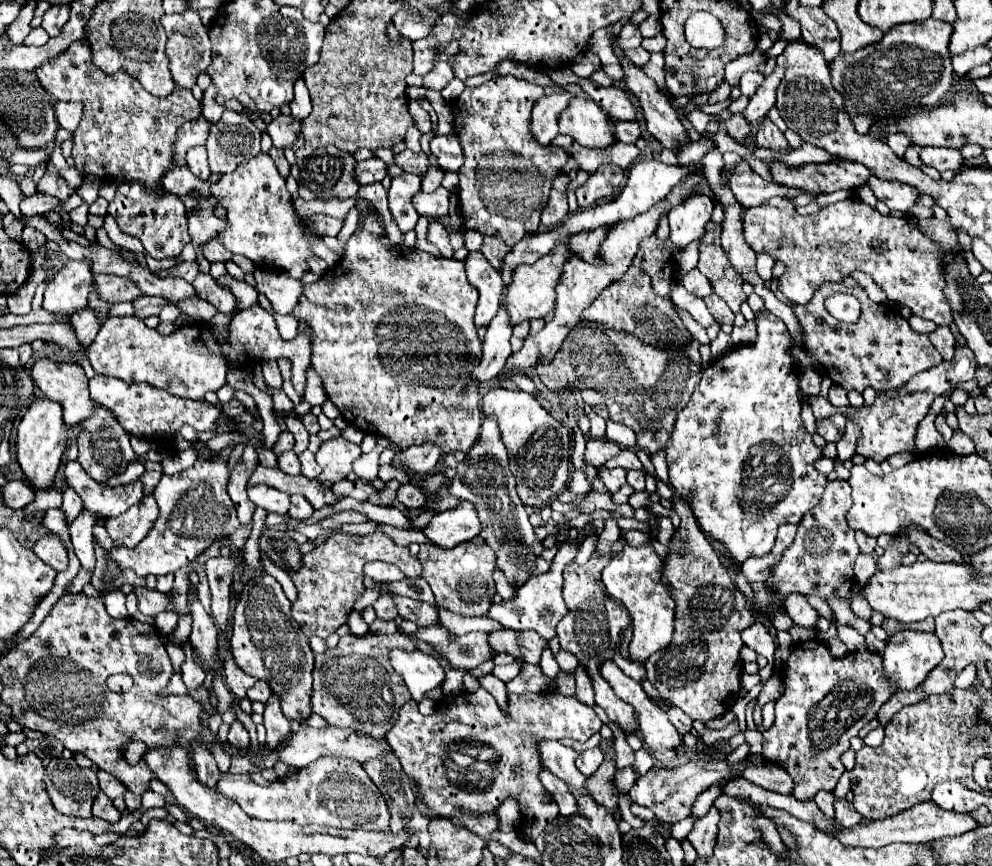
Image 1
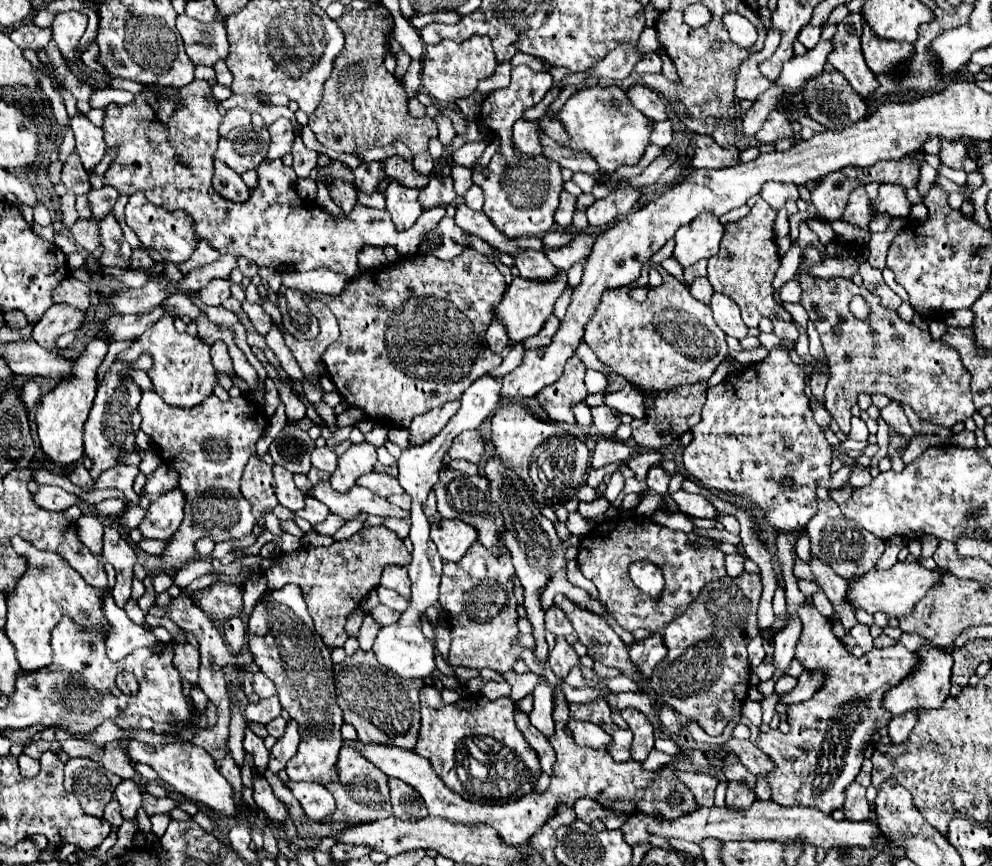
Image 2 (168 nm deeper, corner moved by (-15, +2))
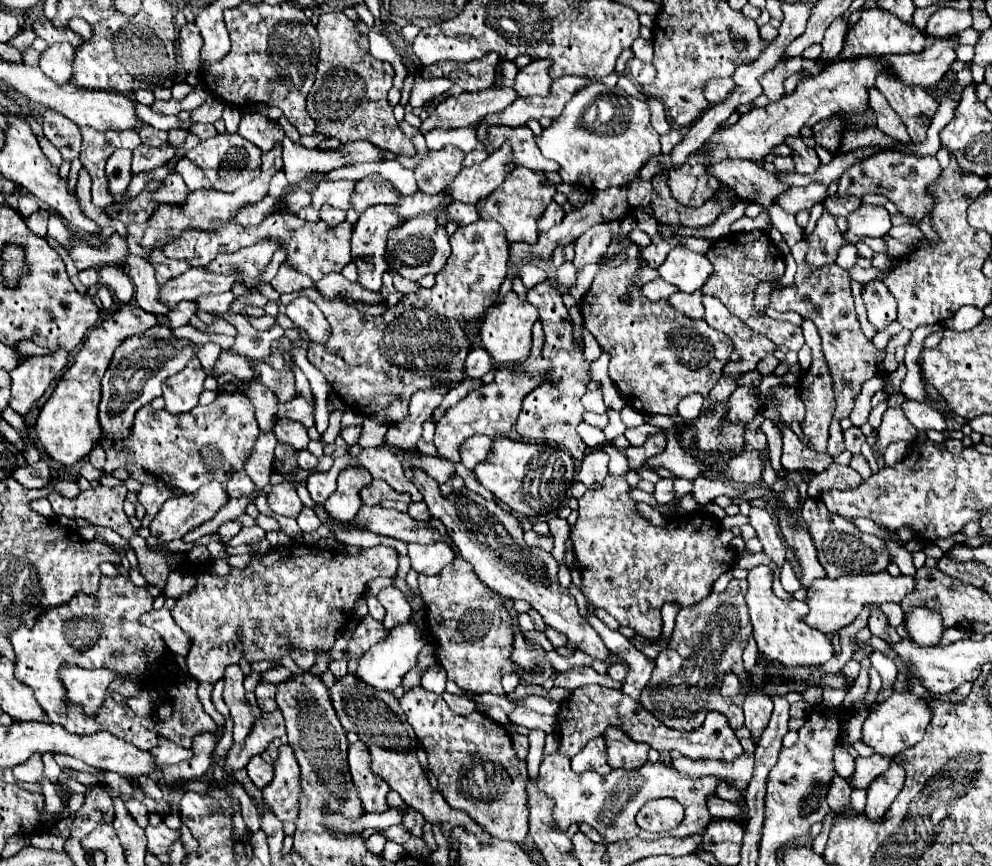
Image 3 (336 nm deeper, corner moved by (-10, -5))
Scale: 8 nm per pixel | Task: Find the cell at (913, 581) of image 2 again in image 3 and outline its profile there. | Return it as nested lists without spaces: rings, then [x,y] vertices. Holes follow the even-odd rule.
[[[887,571],[883,573],[861,573],[861,575],[847,575],[839,579],[823,577],[813,583],[811,591],[807,593],[807,605],[811,607],[807,615],[807,625],[823,631],[823,633],[839,633],[843,627],[851,625],[859,615],[861,607],[869,601],[871,605],[881,605],[887,601],[901,603],[905,595],[915,591],[915,579],[909,575],[893,577]]]

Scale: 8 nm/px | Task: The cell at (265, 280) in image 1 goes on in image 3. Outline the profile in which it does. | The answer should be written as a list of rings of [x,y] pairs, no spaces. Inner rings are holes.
[[[327,273],[323,279],[315,283],[315,289],[325,297],[325,299],[339,299],[339,297],[351,297],[361,303],[377,305],[381,303],[381,295],[363,289],[359,283],[347,281],[341,273]]]

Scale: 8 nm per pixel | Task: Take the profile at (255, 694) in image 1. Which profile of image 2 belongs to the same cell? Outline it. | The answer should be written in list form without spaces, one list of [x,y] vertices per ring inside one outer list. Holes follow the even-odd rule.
[[[272,696],[272,698],[264,698],[260,700],[258,704],[250,704],[246,710],[244,710],[244,718],[248,724],[270,724],[274,718],[280,716],[280,702],[278,702],[278,696]]]

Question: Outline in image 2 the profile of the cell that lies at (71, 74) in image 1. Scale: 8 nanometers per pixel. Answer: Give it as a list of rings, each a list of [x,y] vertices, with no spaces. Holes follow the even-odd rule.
[[[194,80],[192,84],[180,88],[180,98],[170,98],[168,90],[158,90],[148,86],[146,90],[136,94],[136,100],[132,104],[126,106],[116,106],[110,104],[106,108],[106,118],[104,118],[104,140],[106,146],[118,146],[118,156],[114,160],[114,164],[108,168],[104,182],[106,186],[116,188],[120,194],[134,194],[134,192],[142,192],[152,204],[174,212],[174,210],[182,210],[186,212],[192,222],[194,222],[194,234],[198,240],[206,240],[214,250],[218,250],[220,254],[236,254],[236,256],[244,256],[254,260],[258,266],[266,266],[266,268],[274,268],[280,272],[308,272],[308,270],[316,270],[316,268],[330,268],[334,272],[342,272],[348,278],[354,278],[358,272],[358,252],[364,246],[376,246],[376,248],[384,248],[384,246],[392,246],[398,250],[400,256],[406,254],[416,254],[418,252],[418,244],[420,238],[424,234],[428,234],[444,216],[454,216],[456,208],[454,206],[440,206],[440,208],[430,208],[424,210],[424,214],[416,220],[416,224],[408,230],[408,232],[396,232],[390,216],[386,210],[376,210],[376,208],[368,208],[362,206],[360,202],[354,206],[354,210],[350,212],[350,216],[332,216],[326,210],[318,208],[314,202],[302,200],[296,190],[296,174],[292,168],[284,166],[282,160],[272,162],[262,162],[256,172],[258,172],[258,188],[250,189],[250,200],[243,204],[232,204],[226,202],[222,196],[218,196],[218,192],[214,192],[212,188],[212,154],[216,152],[216,144],[218,144],[218,128],[220,128],[220,112],[216,106],[216,100],[212,96],[212,90],[206,82],[202,80]],[[176,104],[184,104],[180,110],[176,110]],[[172,116],[174,116],[174,128],[172,128]]]

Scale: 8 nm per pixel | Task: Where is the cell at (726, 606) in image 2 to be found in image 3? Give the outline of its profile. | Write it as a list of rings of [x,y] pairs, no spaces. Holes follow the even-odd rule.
[[[729,583],[729,587],[723,593],[711,593],[707,599],[703,599],[703,603],[697,603],[697,605],[691,605],[691,607],[685,607],[679,611],[669,645],[657,655],[655,671],[641,695],[643,707],[647,711],[651,711],[663,725],[667,725],[671,729],[679,729],[679,731],[693,731],[703,725],[703,719],[709,711],[723,713],[733,729],[739,729],[745,725],[741,705],[743,705],[745,695],[749,693],[749,687],[747,687],[749,679],[743,669],[741,653],[747,647],[747,639],[753,633],[751,623],[749,623],[749,607],[745,603],[745,593],[747,593],[747,583]],[[727,673],[735,673],[743,683],[739,695],[735,695],[735,697],[723,697],[719,691],[721,679]]]

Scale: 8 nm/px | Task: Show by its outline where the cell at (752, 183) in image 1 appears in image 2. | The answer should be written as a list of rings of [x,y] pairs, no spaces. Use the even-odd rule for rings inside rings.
[[[768,182],[764,184],[760,196],[774,208],[774,210],[780,210],[784,208],[784,204],[788,200],[798,200],[800,198],[800,192],[798,192],[798,186],[796,184],[780,184],[780,182]]]

